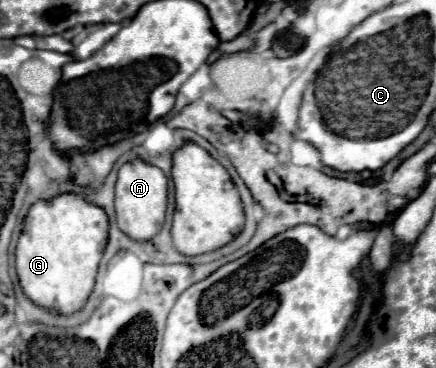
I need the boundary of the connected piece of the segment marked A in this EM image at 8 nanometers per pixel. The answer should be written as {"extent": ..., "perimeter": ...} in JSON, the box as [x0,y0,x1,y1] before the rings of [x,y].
{"extent":[116,159,168,241],"perimeter":[[[140,159],[120,167],[116,181],[116,221],[122,233],[132,237],[134,241],[150,241],[152,237],[156,237],[156,233],[160,233],[164,225],[166,205],[168,179],[158,167],[146,165]]]}

